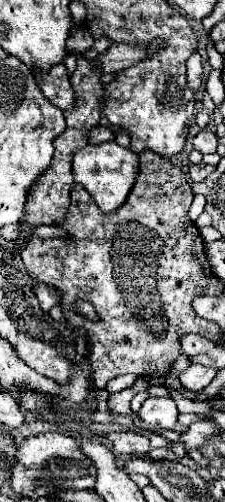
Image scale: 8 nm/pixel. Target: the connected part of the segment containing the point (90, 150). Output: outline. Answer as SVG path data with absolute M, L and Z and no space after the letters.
M105 142L101 146L85 146L75 152L73 156L73 176L77 184L83 184L83 188L93 196L95 204L101 208L105 214L117 212L121 204L129 198L129 192L135 184L139 172L139 156L117 142Z

